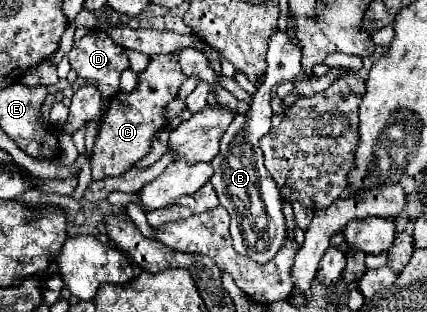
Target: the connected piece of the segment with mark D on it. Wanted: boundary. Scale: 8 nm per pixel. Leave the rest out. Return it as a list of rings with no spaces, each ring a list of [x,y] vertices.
[[[92,30],[68,52],[70,66],[80,78],[96,82],[102,96],[118,92],[120,74],[130,66],[122,46],[118,46],[104,30]]]

